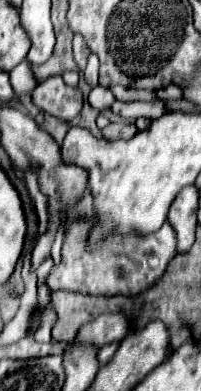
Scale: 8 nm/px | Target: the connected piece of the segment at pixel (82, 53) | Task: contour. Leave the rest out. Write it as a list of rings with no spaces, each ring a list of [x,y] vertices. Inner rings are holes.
[[[73,35],[73,57],[75,57],[75,61],[77,61],[77,65],[79,65],[81,71],[83,71],[85,65],[87,65],[87,57],[89,57],[89,53],[91,53],[91,51],[87,49],[83,37]]]

